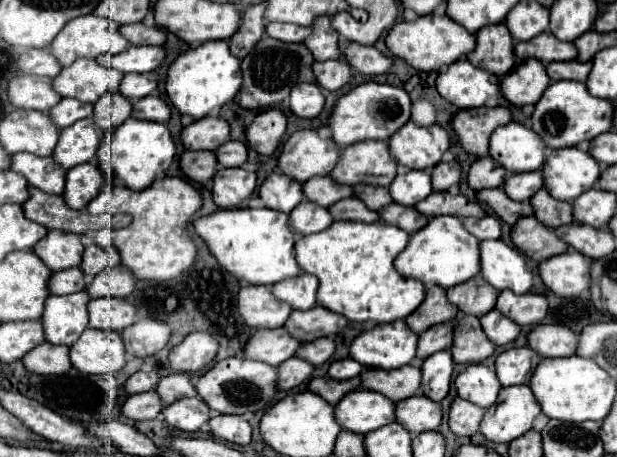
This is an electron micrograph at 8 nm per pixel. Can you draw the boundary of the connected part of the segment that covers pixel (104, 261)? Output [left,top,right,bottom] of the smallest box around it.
[81,244,111,276]

